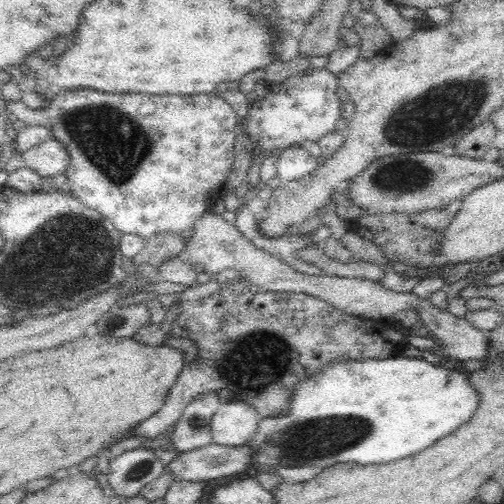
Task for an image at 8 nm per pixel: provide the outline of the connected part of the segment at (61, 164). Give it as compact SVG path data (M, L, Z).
M49 139L42 145L31 147L22 153L26 167L40 177L54 178L65 173L70 164L66 147L58 140Z

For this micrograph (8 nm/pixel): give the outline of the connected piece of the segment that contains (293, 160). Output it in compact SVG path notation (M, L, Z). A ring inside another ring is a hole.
M300 145L282 150L277 157L276 177L282 182L305 178L319 166L317 158Z

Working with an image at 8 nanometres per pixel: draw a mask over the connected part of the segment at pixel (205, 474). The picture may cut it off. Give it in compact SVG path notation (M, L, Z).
M212 443L188 452L177 453L166 469L179 480L212 480L242 472L252 463L255 450L247 443L242 446L220 446Z

